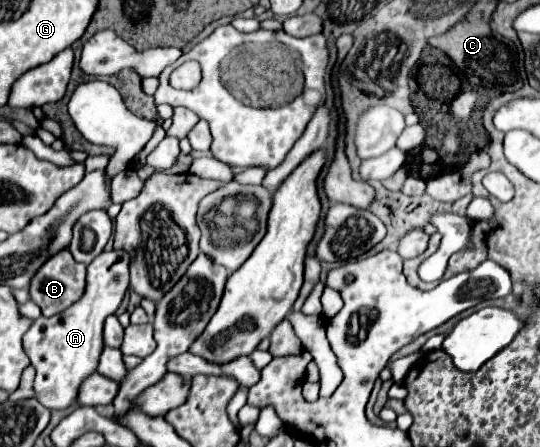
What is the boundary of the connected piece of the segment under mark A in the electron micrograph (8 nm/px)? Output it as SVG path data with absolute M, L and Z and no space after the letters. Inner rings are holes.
M109 250L99 254L89 266L87 266L87 286L83 296L79 298L79 302L75 302L73 306L69 306L65 312L61 312L59 316L51 316L51 318L37 318L31 328L25 332L23 336L23 348L29 354L29 360L33 364L33 368L37 370L35 376L35 398L49 410L63 410L69 408L75 400L77 400L77 392L81 382L93 374L97 370L97 362L103 350L103 322L107 316L115 314L115 310L119 308L125 292L129 288L129 254L123 250Z

